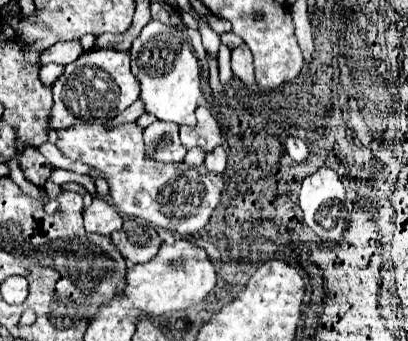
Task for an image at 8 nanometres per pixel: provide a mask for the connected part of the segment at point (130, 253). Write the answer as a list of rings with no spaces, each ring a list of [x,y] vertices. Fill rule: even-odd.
[[[139,218],[125,220],[123,228],[111,234],[111,242],[125,256],[127,264],[149,262],[161,246],[157,230],[149,222],[143,222]]]

